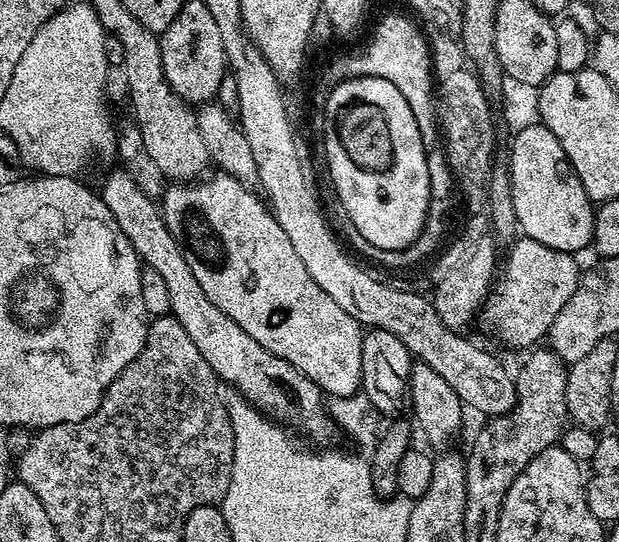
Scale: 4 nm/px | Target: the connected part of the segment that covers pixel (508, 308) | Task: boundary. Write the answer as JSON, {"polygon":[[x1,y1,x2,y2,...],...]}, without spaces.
{"polygon":[[517,237,511,246,512,251,508,254,508,263,505,266,503,263,502,269,479,311,478,324,480,322,481,328,486,333,493,334,502,345,513,346,514,349,520,350,523,346,535,347,539,343,536,341,539,338,541,341,547,335,549,328,554,324,554,316,558,316,558,312,562,312,562,308,566,308,566,300,570,300,570,296,574,296,574,288,580,282,582,266,575,262,577,259,573,255,554,248,546,248,546,244,538,244,538,240,533,238]]}

